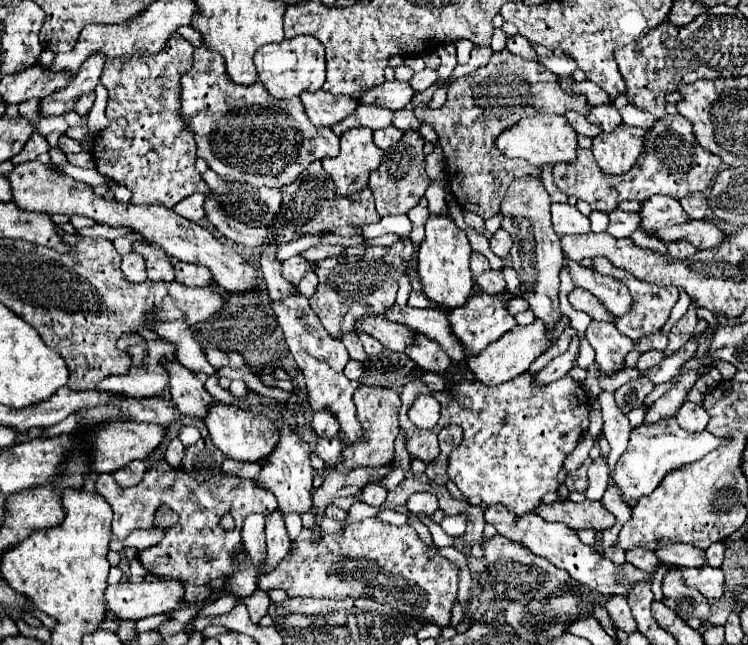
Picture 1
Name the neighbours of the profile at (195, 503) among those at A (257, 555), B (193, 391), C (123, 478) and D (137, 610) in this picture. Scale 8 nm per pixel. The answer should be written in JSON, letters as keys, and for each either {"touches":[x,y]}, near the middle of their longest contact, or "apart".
{"A":{"touches":[242,526]},"B":"apart","C":{"touches":[129,486]},"D":{"touches":[173,578]}}

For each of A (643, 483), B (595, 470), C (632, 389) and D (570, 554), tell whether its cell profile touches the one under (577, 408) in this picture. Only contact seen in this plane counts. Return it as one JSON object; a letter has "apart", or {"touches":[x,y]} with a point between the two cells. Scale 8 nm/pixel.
{"A":"apart","B":"apart","C":"apart","D":{"touches":[509,509]}}

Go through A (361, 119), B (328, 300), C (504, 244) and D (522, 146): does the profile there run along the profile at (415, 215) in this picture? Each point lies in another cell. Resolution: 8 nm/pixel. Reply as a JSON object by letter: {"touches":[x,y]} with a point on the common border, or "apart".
{"A":"apart","B":{"touches":[411,241]},"C":"apart","D":"apart"}

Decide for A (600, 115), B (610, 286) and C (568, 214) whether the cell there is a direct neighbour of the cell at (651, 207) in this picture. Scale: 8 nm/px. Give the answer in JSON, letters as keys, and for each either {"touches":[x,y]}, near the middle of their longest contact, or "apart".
{"A":"apart","B":"apart","C":"apart"}

